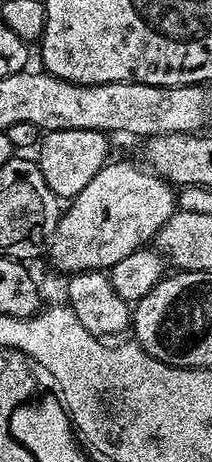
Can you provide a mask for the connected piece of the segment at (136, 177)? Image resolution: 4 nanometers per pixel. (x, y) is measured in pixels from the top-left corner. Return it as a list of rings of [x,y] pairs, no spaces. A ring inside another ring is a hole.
[[[115,161],[105,164],[99,175],[95,175],[95,179],[91,179],[91,183],[87,183],[87,187],[83,187],[83,191],[79,191],[79,195],[64,206],[61,221],[57,224],[47,250],[47,257],[53,260],[54,267],[64,275],[112,269],[115,263],[127,259],[127,255],[146,248],[156,238],[163,223],[167,223],[167,219],[171,219],[178,208],[179,202],[173,198],[174,186],[164,177],[158,177],[140,164],[137,166],[129,161]]]

